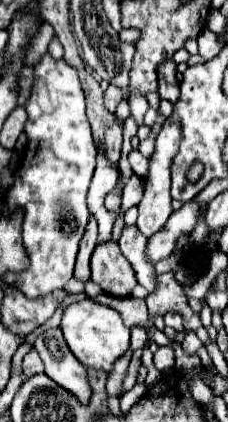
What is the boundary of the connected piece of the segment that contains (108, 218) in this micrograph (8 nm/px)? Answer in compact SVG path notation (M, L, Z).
M97 211L99 215L95 215L97 217L97 223L99 223L99 243L103 243L103 241L109 241L111 239L111 227L113 227L113 223L115 223L115 217L117 217L117 213L119 211L115 211L115 213L107 213L107 211Z

